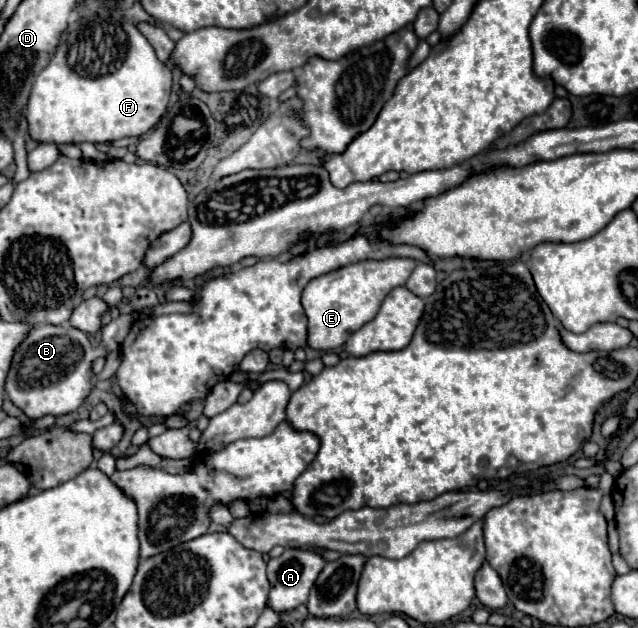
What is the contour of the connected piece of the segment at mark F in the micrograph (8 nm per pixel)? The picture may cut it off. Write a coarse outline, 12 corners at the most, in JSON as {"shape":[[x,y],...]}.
{"shape":[[128,18],[78,24],[26,106],[36,142],[116,142],[172,68]]}

